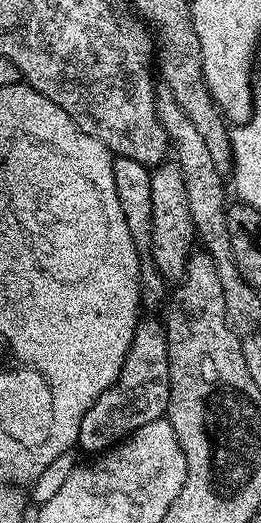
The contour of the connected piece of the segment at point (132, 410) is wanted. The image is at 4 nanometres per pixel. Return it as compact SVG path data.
M153 317L138 320L131 347L125 356L123 367L111 387L95 399L92 407L79 423L77 445L85 448L89 455L100 455L112 449L118 441L130 437L139 427L160 421L169 407L169 348L165 326Z

